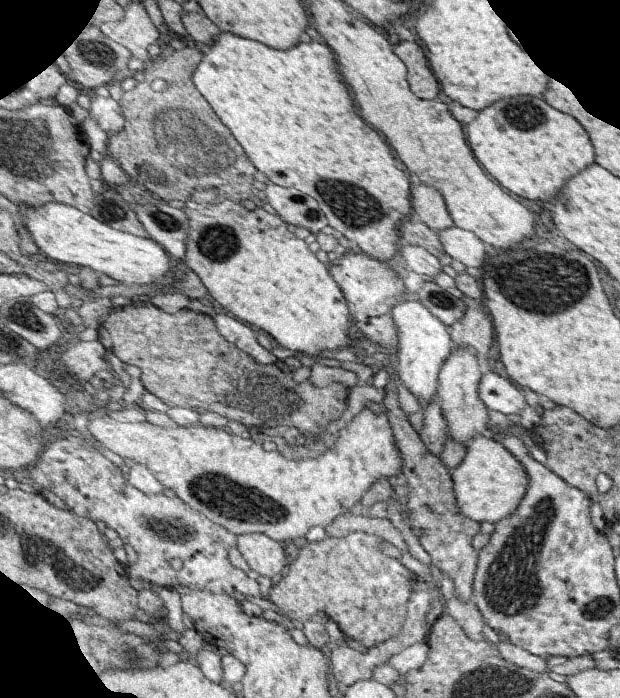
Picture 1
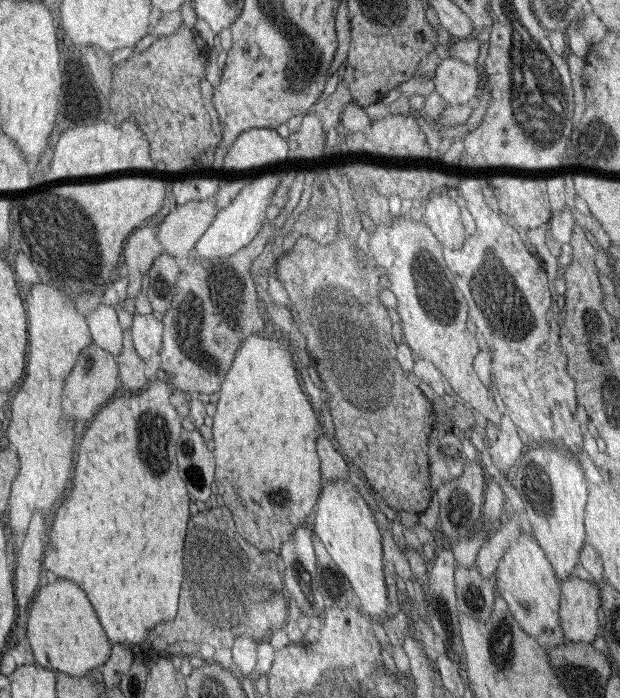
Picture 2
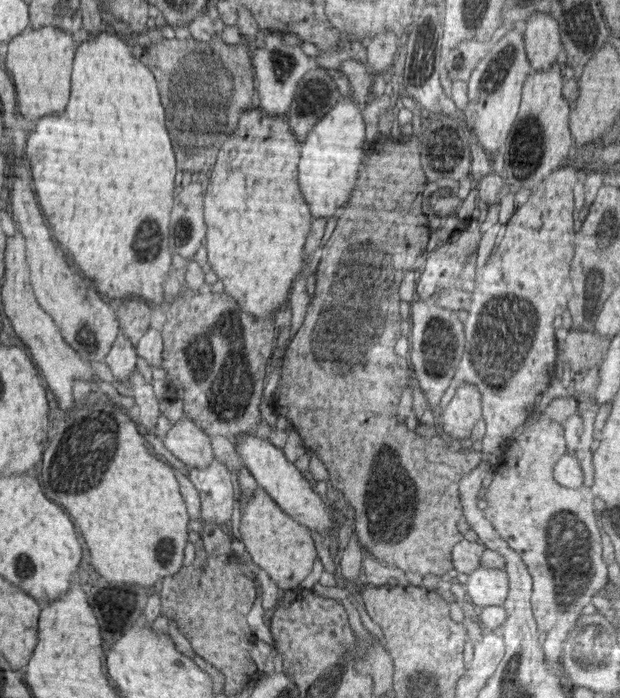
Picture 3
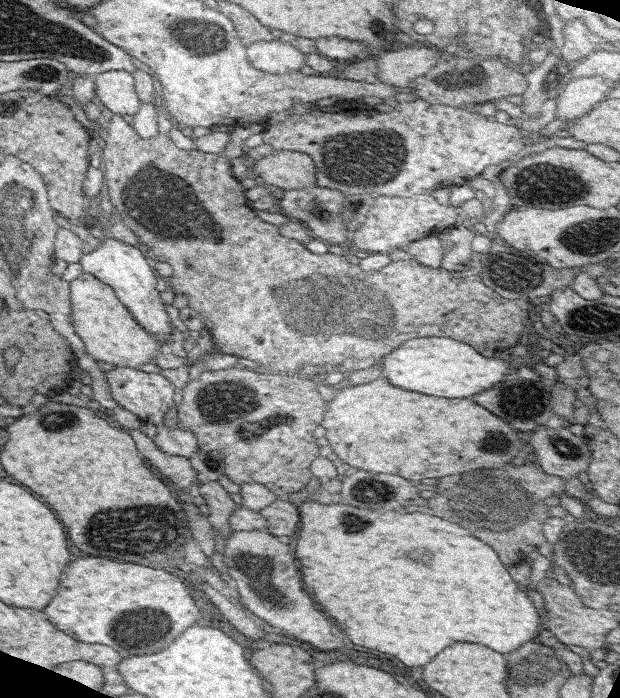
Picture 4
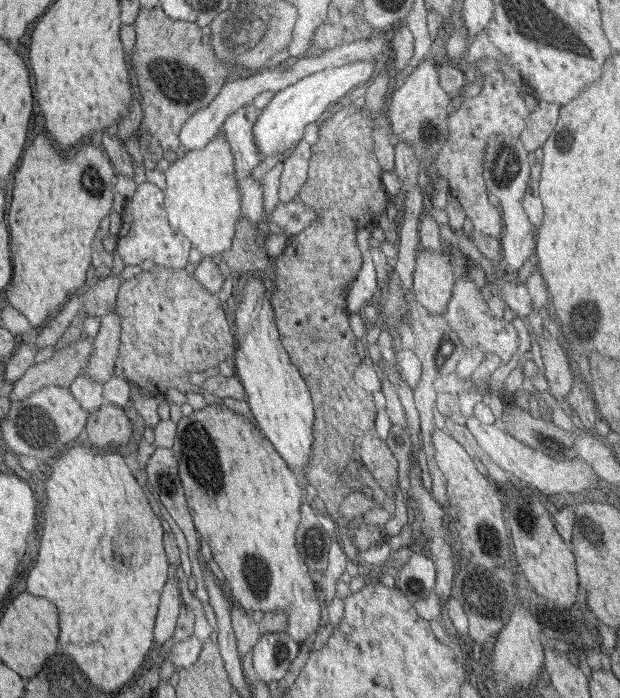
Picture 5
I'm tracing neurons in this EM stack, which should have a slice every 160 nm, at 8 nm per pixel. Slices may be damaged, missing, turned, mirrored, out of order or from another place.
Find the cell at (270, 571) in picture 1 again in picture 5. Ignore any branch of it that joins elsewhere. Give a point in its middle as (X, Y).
(433, 281)

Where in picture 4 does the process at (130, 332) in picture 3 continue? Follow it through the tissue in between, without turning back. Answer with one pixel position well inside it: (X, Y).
(283, 518)

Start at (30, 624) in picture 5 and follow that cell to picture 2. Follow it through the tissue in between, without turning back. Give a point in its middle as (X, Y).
(66, 635)

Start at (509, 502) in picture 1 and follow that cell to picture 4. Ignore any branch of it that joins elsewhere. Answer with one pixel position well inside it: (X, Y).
(110, 332)

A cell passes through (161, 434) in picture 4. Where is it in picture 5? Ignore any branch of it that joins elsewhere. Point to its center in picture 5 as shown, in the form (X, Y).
(107, 345)

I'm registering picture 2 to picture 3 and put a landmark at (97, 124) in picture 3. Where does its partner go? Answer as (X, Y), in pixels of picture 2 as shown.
(108, 570)

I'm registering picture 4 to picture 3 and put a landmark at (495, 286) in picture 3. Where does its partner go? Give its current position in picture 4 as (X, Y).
(407, 171)

